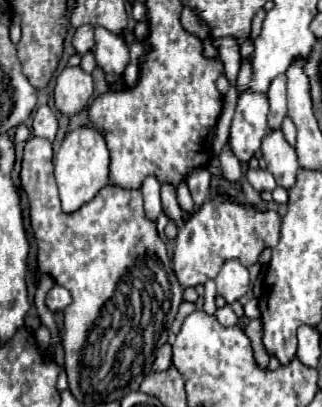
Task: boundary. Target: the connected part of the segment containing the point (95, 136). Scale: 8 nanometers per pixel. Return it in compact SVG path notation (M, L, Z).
M79 126L71 130L63 144L55 154L55 178L59 186L61 206L65 212L73 212L81 208L81 204L89 202L103 186L111 182L109 178L109 150L105 138L99 128L93 126Z

